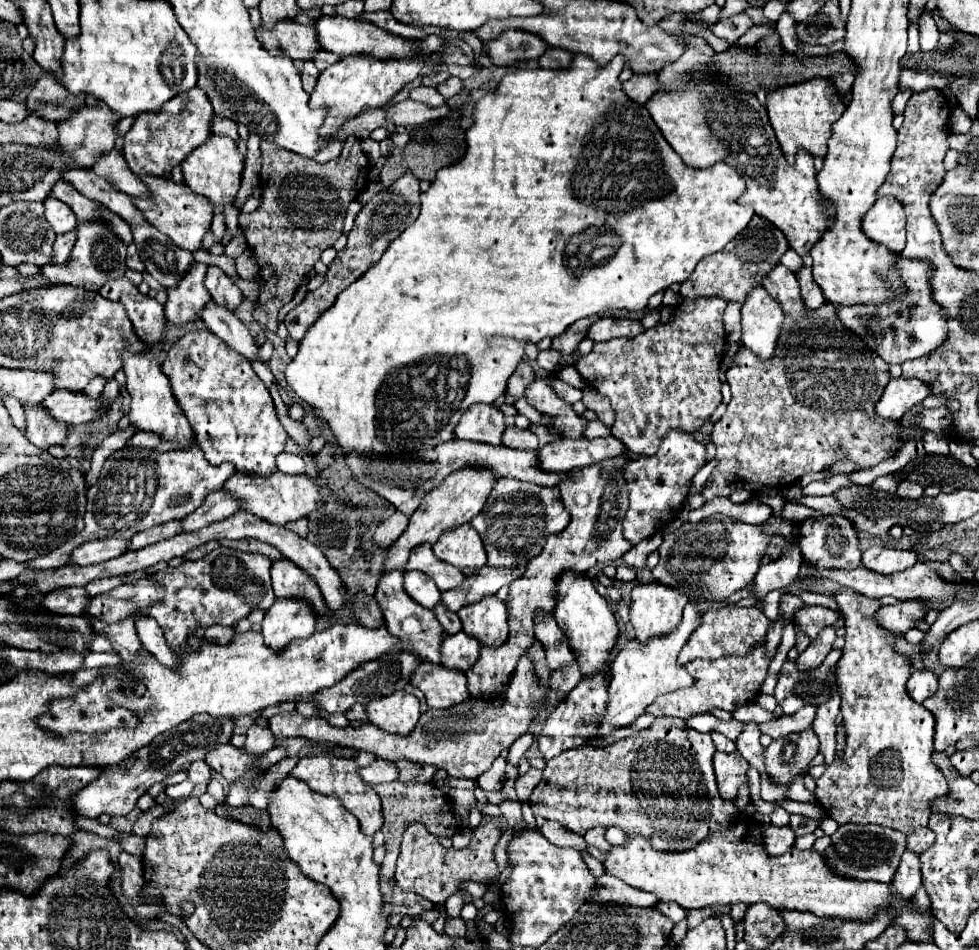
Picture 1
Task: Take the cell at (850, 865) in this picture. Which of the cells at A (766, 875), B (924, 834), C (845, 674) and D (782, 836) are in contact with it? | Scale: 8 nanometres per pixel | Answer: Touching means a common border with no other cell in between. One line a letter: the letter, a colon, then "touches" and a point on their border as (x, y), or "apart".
A: touches (850, 876)
B: touches (905, 841)
C: touches (876, 825)
D: apart

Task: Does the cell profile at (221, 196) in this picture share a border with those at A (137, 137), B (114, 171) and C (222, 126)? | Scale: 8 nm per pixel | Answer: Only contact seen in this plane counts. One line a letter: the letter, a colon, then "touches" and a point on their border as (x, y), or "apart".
A: touches (195, 148)
B: apart
C: touches (223, 135)

